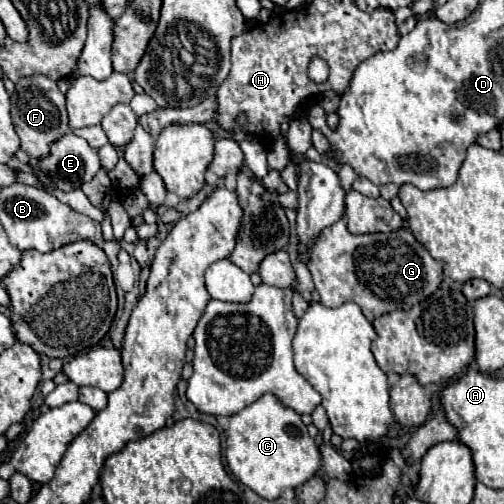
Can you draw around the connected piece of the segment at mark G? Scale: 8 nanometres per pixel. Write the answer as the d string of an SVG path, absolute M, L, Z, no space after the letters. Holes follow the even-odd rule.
M345 217L325 227L315 237L315 243L309 247L307 269L311 271L315 289L319 291L325 307L339 307L347 301L353 301L361 307L369 321L397 309L411 309L433 295L443 281L443 261L433 259L429 251L415 239L409 227L403 227L395 233L353 235L347 229ZM369 259L373 259L373 275L367 273Z

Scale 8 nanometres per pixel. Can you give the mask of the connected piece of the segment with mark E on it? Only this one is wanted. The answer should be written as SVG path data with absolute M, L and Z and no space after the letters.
M69 131L61 141L53 143L49 157L37 161L37 169L43 185L73 191L79 189L81 183L91 181L101 169L101 163L97 151L89 149L85 139Z

